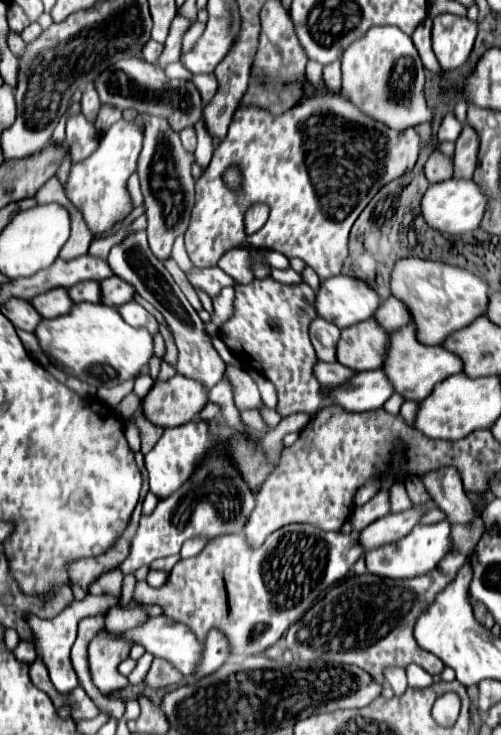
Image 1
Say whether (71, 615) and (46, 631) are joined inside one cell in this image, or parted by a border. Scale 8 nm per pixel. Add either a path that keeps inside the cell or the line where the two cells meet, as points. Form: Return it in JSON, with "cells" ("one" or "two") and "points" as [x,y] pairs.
{"cells":"one","points":[[52,632]]}

